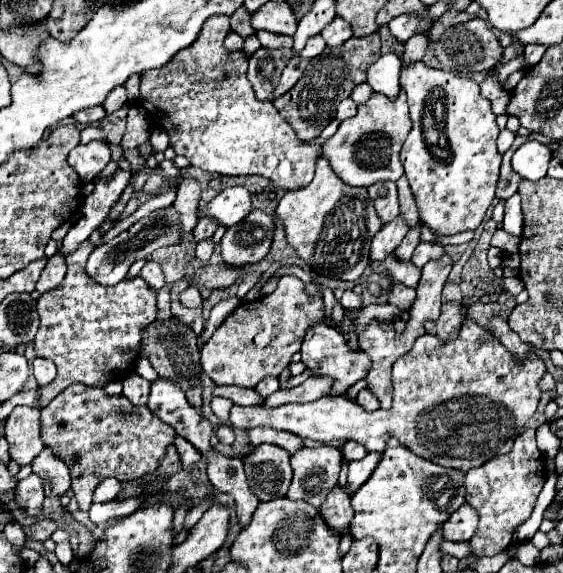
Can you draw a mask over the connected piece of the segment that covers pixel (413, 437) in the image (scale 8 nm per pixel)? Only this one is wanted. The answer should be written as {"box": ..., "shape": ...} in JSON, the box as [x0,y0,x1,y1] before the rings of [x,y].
{"box":[230,318,544,492],"shape":[[[466,318],[454,340],[442,342],[440,338],[436,338],[432,334],[424,334],[416,340],[412,352],[408,352],[408,356],[402,356],[394,364],[394,368],[392,368],[394,404],[390,410],[366,412],[354,400],[346,400],[342,396],[340,398],[324,396],[324,398],[308,402],[308,404],[284,404],[278,408],[234,406],[230,410],[230,422],[234,428],[244,428],[244,430],[258,428],[258,426],[270,426],[274,430],[286,430],[286,432],[298,434],[302,438],[318,440],[318,442],[332,442],[332,440],[348,438],[348,440],[356,440],[356,442],[364,444],[368,450],[376,450],[376,452],[370,452],[364,460],[348,462],[348,488],[354,492],[370,478],[370,474],[374,472],[374,468],[378,466],[378,462],[382,458],[380,448],[384,448],[390,438],[396,438],[400,444],[404,444],[414,454],[422,456],[424,460],[430,460],[438,466],[458,468],[462,472],[468,472],[470,468],[482,466],[484,462],[488,462],[496,454],[510,452],[516,436],[522,432],[528,418],[532,418],[532,414],[536,412],[536,406],[540,400],[538,382],[542,378],[542,370],[538,364],[544,364],[538,356],[518,362],[500,344],[500,340],[496,340],[476,320]]]}

